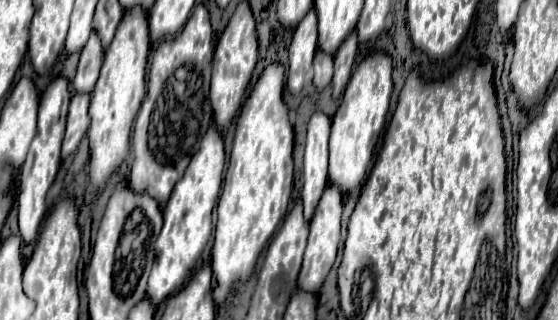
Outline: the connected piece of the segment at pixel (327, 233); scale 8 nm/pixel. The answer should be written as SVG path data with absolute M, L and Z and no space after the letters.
M328 184L320 202L318 202L318 210L314 212L314 218L310 220L310 234L308 234L308 244L306 244L306 252L304 252L304 262L302 262L302 270L298 276L298 288L304 292L318 292L326 274L330 272L334 258L336 258L336 250L338 250L338 242L340 242L340 216L342 216L342 192L338 190L338 186Z

